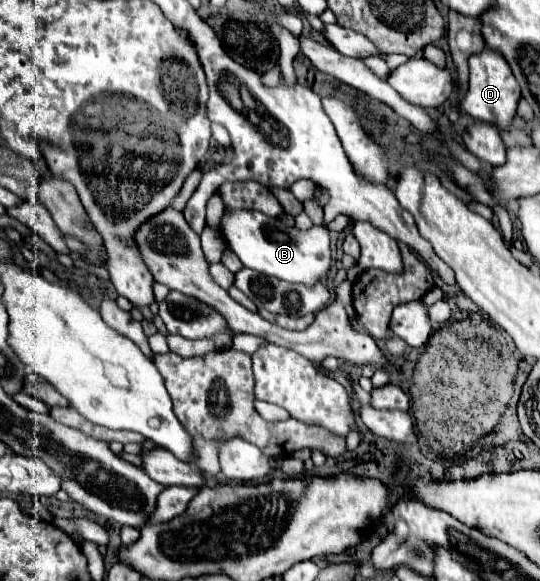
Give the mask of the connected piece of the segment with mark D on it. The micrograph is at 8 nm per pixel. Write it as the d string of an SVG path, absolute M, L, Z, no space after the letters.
M486 47L478 55L472 55L468 63L470 63L470 87L468 95L462 101L462 109L470 113L474 119L490 121L502 129L510 129L510 121L516 113L516 105L520 99L520 89L508 61L502 57L500 51Z

